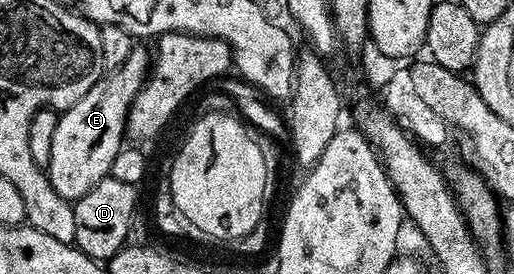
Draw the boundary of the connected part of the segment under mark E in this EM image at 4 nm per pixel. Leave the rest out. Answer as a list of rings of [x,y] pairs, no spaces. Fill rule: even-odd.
[[[135,48],[118,70],[106,73],[76,104],[58,117],[47,173],[51,188],[55,188],[59,196],[74,203],[87,196],[87,192],[91,192],[99,180],[110,177],[112,161],[127,138],[125,121],[129,109],[150,69],[150,55],[145,55],[141,48]]]

